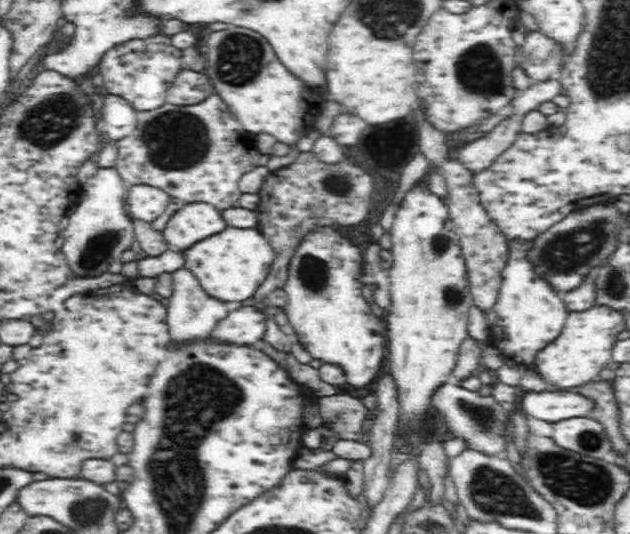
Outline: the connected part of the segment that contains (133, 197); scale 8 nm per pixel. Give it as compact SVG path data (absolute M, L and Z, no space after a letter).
M133 185L128 187L125 204L130 217L152 223L163 215L172 197L152 185Z

